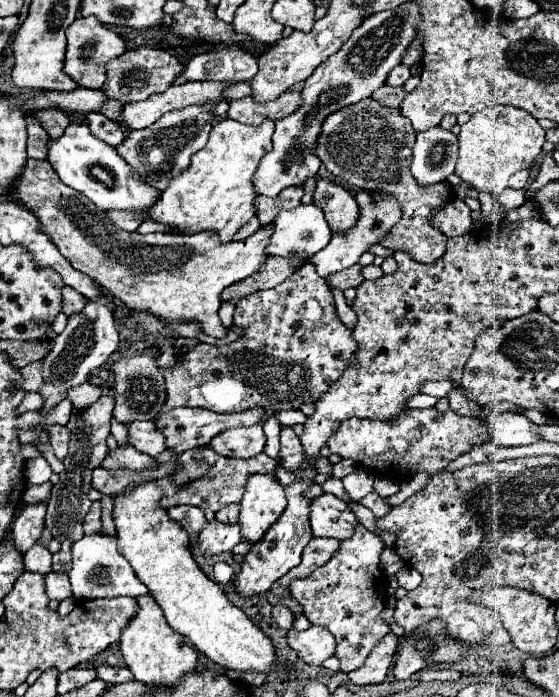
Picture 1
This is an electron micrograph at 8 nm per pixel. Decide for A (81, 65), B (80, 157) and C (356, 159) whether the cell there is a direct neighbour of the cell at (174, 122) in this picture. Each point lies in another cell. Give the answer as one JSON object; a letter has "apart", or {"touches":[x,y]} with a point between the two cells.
{"A":"apart","B":{"touches":[133,174]},"C":"apart"}

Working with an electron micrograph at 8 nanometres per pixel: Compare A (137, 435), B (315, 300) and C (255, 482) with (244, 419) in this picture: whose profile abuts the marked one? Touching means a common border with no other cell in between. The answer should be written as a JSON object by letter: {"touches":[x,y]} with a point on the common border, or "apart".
{"A":{"touches":[161,433]},"B":{"touches":[215,411]},"C":"apart"}

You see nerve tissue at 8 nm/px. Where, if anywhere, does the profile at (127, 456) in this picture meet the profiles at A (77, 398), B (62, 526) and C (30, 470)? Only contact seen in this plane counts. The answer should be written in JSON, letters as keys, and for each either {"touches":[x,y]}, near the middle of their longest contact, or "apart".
{"A":"apart","B":{"touches":[103,458]},"C":"apart"}

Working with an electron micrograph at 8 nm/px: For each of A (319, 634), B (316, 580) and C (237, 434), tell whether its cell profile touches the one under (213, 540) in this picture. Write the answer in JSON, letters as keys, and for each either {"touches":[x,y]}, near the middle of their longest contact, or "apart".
{"A":"apart","B":"apart","C":"apart"}

